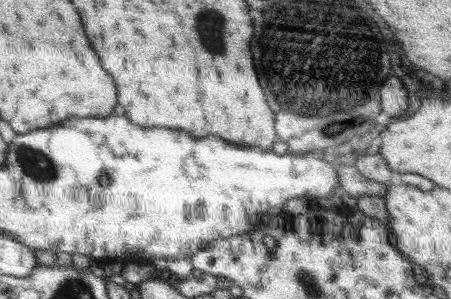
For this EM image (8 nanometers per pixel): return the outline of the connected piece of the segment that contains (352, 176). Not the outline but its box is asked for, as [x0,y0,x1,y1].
[335,164,387,197]

